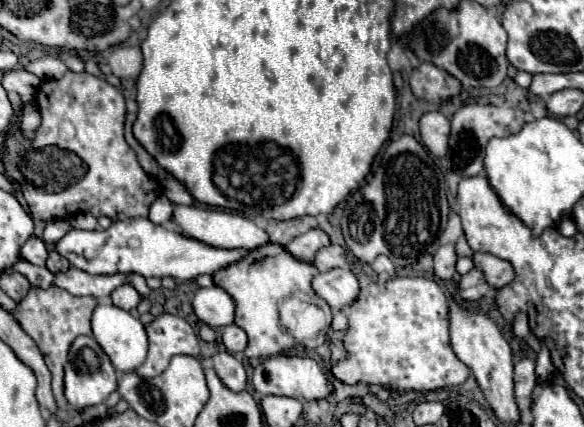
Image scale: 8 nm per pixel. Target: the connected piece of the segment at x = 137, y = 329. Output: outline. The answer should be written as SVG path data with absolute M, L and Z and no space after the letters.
M99 304L93 312L91 326L93 326L93 338L97 340L97 344L103 348L103 352L109 356L111 364L119 372L133 372L145 362L145 358L147 358L147 334L145 334L145 326L141 324L139 318L135 318L133 314L121 310L113 304Z

